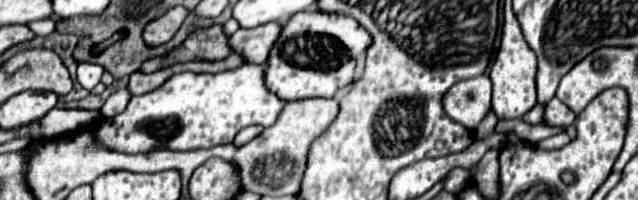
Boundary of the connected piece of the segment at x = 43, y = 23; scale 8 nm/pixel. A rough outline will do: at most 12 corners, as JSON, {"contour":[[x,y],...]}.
{"contour":[[44,18],[28,22],[36,36],[48,36],[54,32],[54,20]]}

